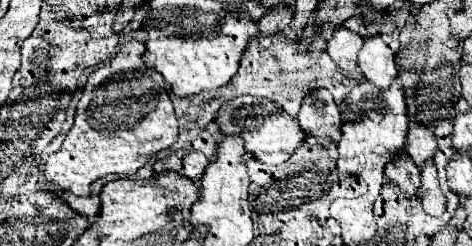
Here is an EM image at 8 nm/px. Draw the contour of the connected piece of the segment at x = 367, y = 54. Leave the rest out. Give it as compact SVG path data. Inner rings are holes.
M376 37L364 43L358 55L358 67L364 73L364 77L380 89L388 89L398 77L394 51Z

